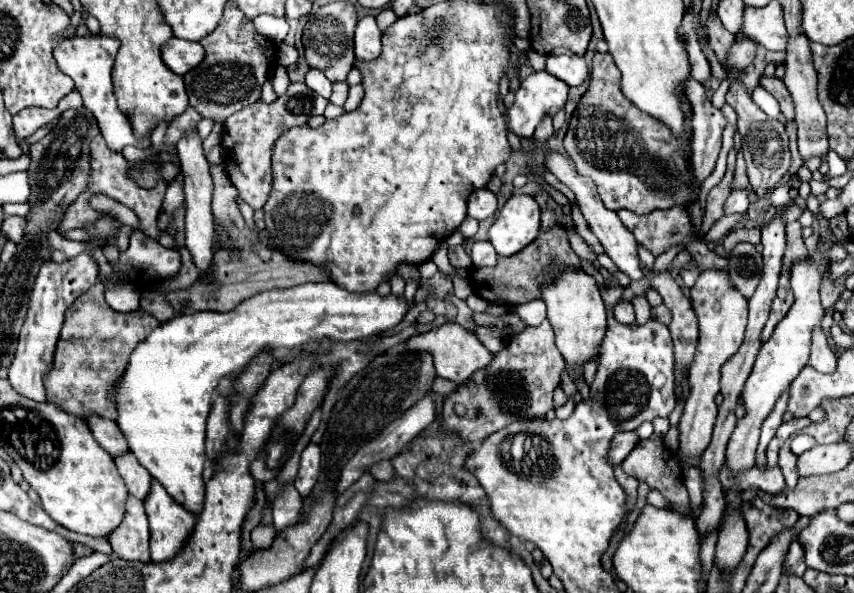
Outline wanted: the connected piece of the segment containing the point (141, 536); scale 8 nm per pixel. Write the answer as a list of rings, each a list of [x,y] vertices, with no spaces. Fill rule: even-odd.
[[[128,496],[126,498],[126,514],[118,528],[114,528],[108,536],[114,552],[124,560],[150,560],[148,552],[148,520],[144,512],[144,504]]]

